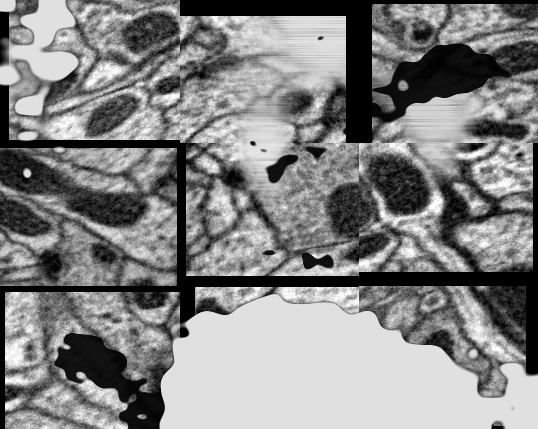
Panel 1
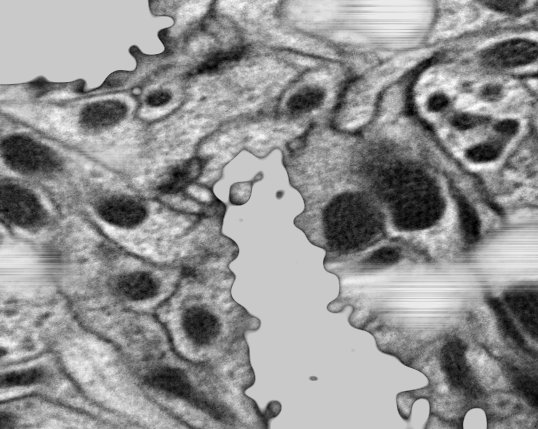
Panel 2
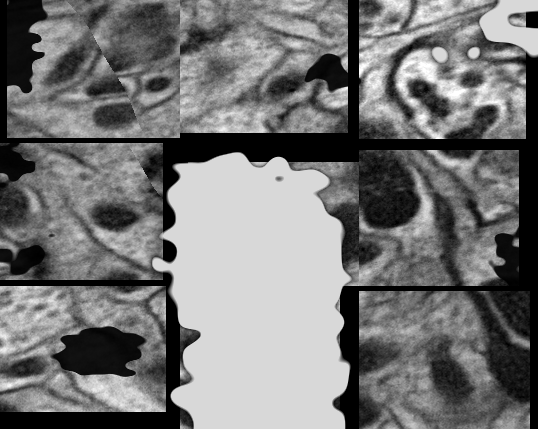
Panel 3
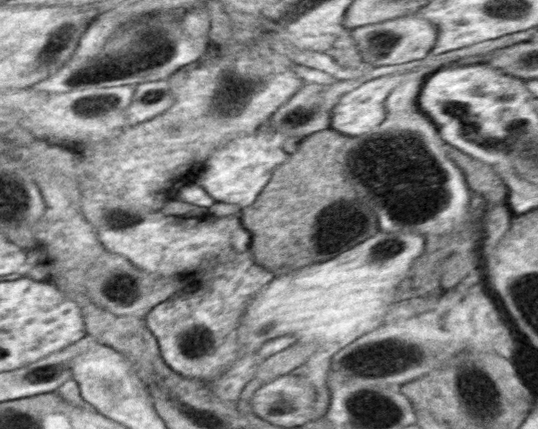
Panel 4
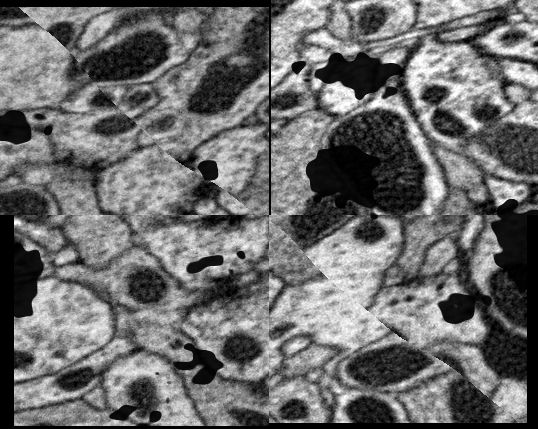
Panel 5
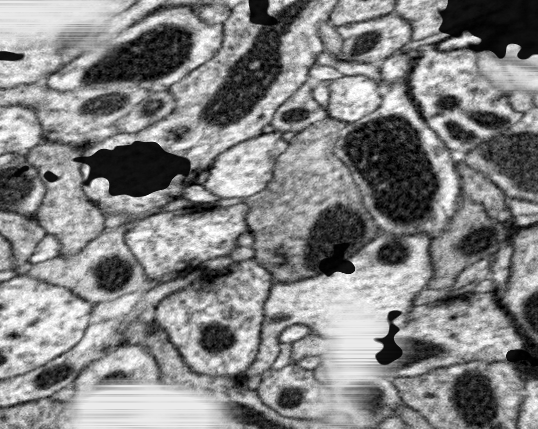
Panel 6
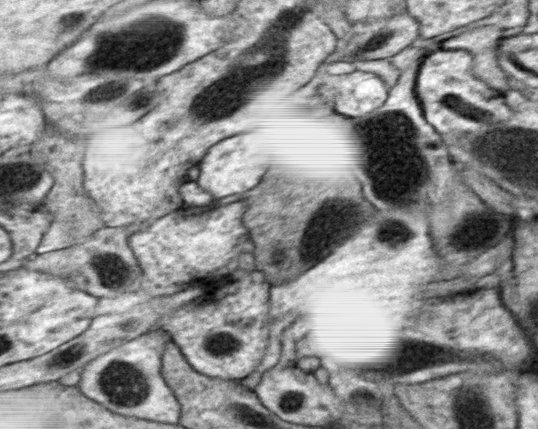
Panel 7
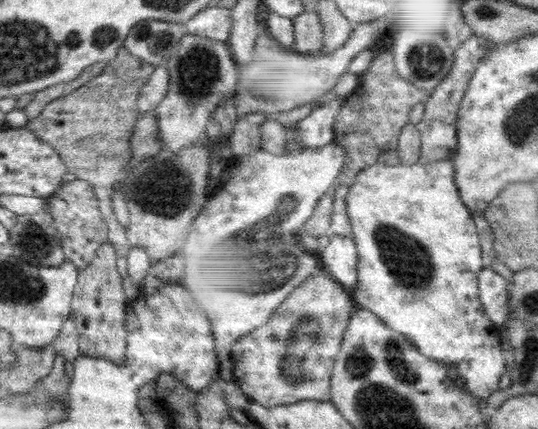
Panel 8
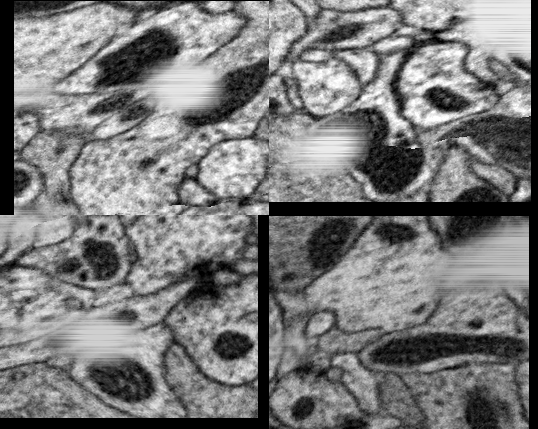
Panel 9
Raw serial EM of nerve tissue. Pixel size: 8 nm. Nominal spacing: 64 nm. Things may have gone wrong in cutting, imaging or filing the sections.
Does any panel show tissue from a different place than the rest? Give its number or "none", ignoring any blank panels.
8

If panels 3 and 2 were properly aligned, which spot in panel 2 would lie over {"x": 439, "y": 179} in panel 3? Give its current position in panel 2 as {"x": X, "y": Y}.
{"x": 465, "y": 182}

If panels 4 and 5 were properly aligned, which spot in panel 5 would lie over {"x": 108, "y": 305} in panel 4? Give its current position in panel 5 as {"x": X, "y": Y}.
{"x": 139, "y": 307}

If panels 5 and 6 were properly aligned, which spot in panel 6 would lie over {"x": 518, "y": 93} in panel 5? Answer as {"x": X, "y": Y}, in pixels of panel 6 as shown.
{"x": 527, "y": 102}

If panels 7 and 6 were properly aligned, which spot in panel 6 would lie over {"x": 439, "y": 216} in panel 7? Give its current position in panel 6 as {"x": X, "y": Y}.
{"x": 440, "y": 226}

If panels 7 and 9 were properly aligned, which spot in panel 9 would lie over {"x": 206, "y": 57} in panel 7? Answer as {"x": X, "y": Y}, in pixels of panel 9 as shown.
{"x": 203, "y": 61}

